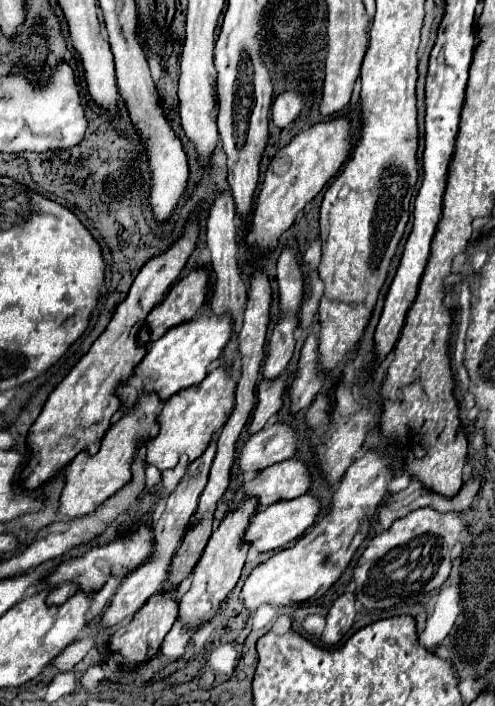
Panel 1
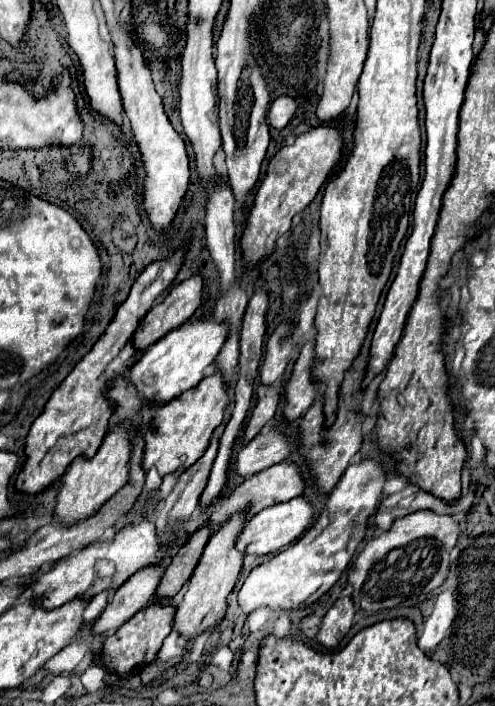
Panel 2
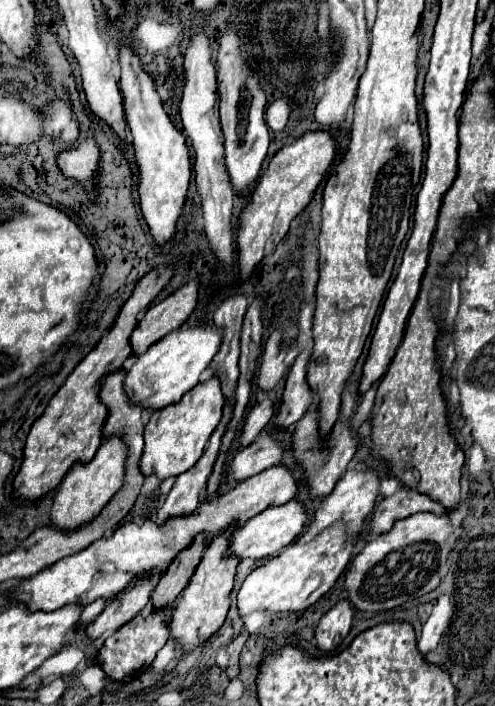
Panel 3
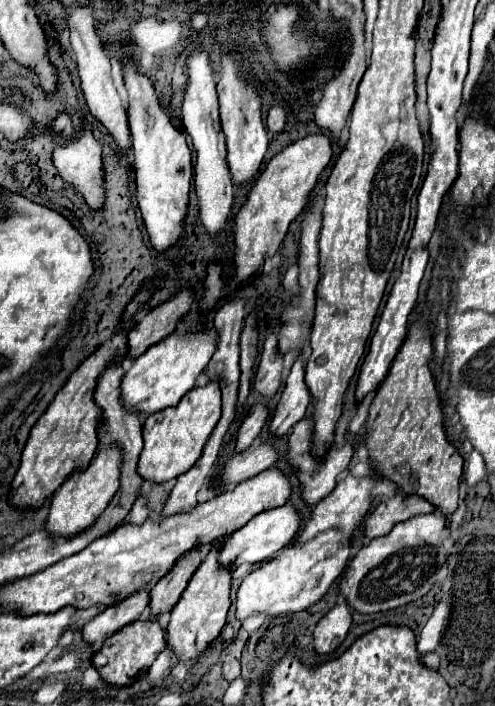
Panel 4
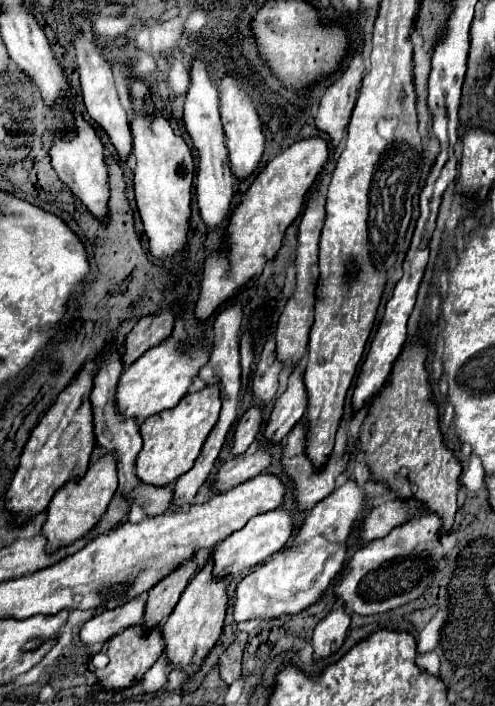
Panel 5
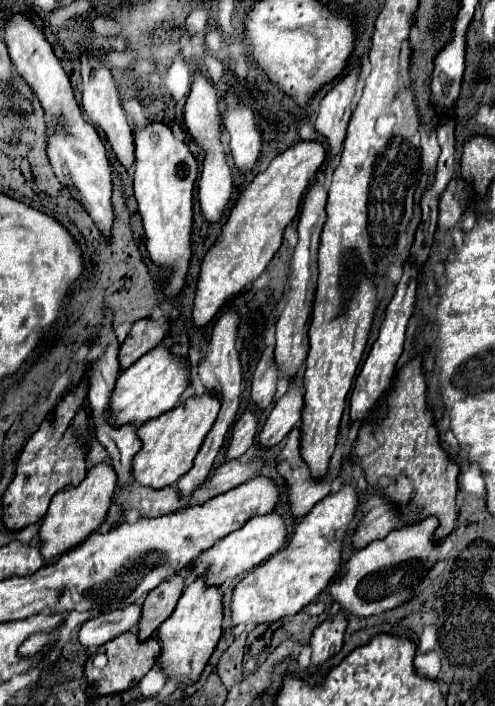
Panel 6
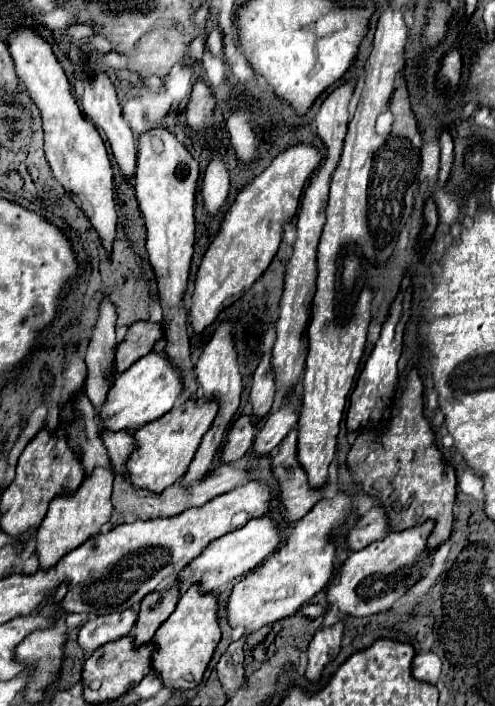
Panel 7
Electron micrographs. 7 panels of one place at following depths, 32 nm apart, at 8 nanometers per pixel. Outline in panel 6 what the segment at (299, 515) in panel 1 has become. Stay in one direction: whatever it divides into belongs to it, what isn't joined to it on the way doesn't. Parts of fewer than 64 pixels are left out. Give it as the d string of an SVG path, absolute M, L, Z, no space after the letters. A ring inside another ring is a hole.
M270 512L270 514L262 514L262 516L254 516L246 522L244 528L228 534L224 540L218 540L218 544L214 544L212 548L208 548L196 562L194 562L194 574L192 576L200 576L206 574L208 584L220 586L226 582L226 574L228 580L232 580L234 576L262 564L266 558L270 558L274 552L278 552L284 542L288 538L288 526L286 526L286 518L278 512Z

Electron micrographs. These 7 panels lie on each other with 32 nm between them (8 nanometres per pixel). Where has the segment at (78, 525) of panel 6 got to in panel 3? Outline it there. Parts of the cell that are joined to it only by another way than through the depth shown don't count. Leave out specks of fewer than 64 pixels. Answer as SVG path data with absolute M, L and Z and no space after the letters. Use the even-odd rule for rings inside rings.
M112 436L98 448L96 456L90 462L76 462L64 476L54 496L54 506L50 514L52 524L58 528L76 528L84 520L92 520L92 516L98 516L100 508L104 508L104 504L114 496L114 492L120 490L124 484L126 458L128 458L126 442L122 440L122 436Z

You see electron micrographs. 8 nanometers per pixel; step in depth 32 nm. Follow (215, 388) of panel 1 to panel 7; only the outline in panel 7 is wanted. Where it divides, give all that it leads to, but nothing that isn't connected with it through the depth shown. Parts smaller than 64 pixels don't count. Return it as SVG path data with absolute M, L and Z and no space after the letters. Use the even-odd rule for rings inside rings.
M190 398L190 400L186 400L184 408L172 408L158 420L148 422L142 428L138 428L138 432L134 432L138 450L128 460L132 484L154 490L154 492L162 492L164 488L172 486L178 478L182 478L188 472L188 466L190 466L204 434L212 426L216 412L218 412L216 400L208 400L208 398L192 400Z

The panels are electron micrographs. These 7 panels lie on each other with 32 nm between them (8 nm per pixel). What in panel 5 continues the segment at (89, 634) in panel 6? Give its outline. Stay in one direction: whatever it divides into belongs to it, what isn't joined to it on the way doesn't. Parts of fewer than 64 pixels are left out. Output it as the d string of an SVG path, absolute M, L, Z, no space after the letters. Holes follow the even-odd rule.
M142 594L138 598L132 598L130 602L114 608L114 610L106 610L106 612L94 616L92 620L88 620L82 626L80 640L86 646L106 642L108 638L116 636L124 628L138 624L144 616L144 604L146 604L146 596Z

